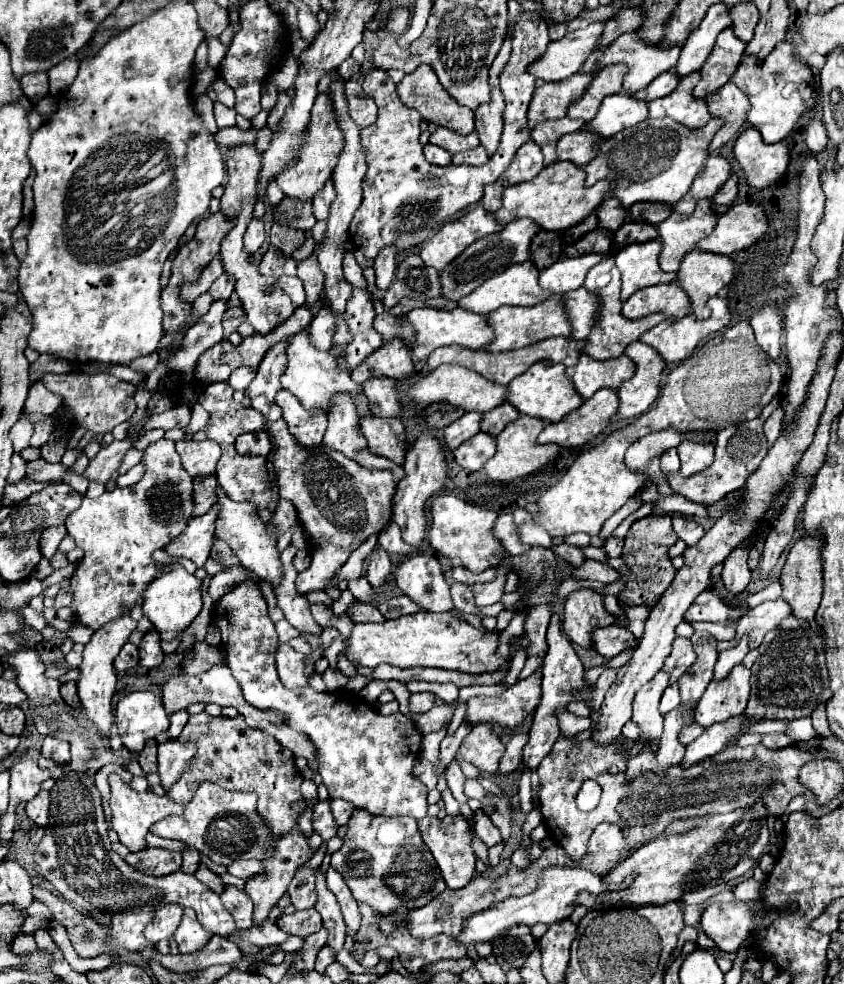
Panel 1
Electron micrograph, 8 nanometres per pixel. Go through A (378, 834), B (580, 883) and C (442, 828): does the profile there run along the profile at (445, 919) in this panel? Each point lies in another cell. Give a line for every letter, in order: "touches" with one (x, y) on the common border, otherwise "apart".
A: touches (430, 901)
B: touches (514, 895)
C: touches (463, 886)

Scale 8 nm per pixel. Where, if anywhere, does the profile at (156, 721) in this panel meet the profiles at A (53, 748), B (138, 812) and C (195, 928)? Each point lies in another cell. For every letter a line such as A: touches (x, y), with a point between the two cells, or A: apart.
A: apart
B: apart
C: apart

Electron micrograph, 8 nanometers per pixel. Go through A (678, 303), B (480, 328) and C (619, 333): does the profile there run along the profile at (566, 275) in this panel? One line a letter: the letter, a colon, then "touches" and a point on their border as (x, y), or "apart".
A: apart
B: apart
C: touches (590, 269)

